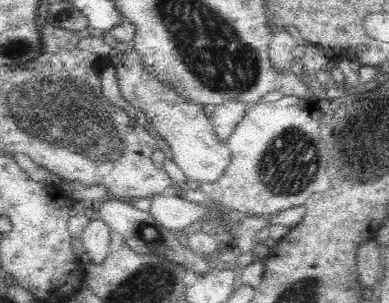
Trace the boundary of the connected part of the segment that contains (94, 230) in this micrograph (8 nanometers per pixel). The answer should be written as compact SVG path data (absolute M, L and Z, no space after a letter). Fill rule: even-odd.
M97 217L95 220L89 220L89 224L83 228L80 236L82 245L85 248L83 258L95 265L101 265L105 256L109 254L109 234L112 230Z

